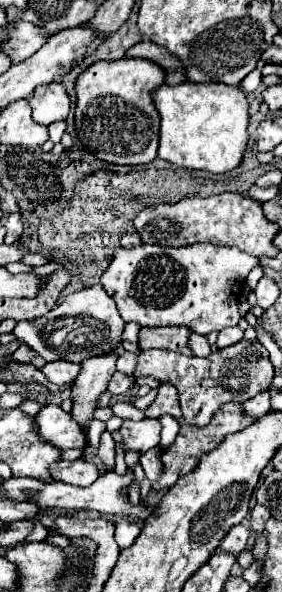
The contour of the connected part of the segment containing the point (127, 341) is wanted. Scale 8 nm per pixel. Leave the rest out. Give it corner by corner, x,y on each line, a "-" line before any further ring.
128,322
126,324
124,336
122,336
124,350
128,350
128,352
140,352
140,348
138,348
138,332
140,332
140,326
136,322

